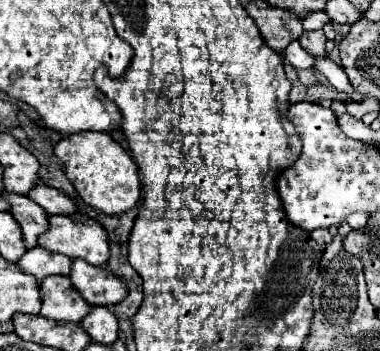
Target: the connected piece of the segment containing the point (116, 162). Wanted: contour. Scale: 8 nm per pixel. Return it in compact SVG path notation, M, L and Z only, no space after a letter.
M97 131L67 135L55 145L55 155L63 161L67 179L89 207L107 215L119 215L137 207L141 199L137 165L111 135Z

